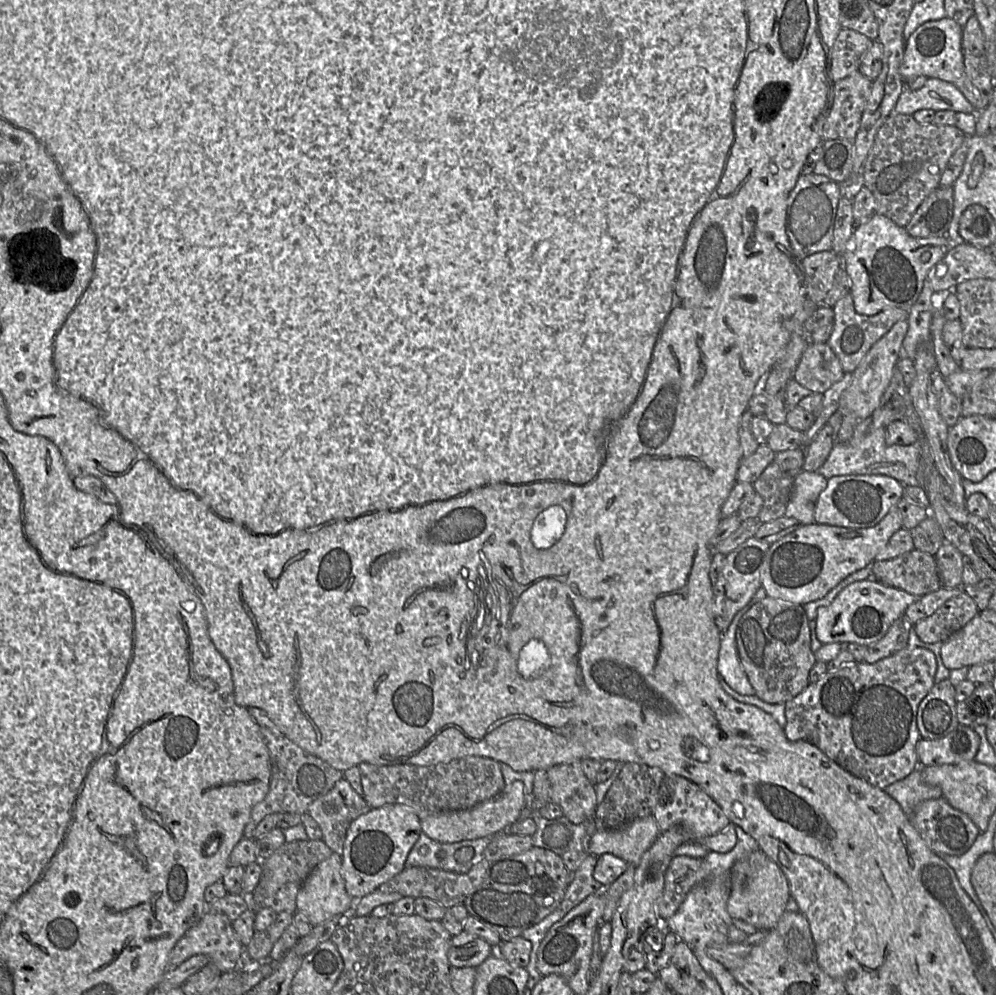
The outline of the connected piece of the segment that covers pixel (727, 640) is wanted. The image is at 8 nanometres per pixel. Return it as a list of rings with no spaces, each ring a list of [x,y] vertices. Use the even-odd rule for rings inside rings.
[[[747,604],[741,609],[734,616],[727,630],[722,633],[717,663],[717,670],[720,677],[734,691],[747,696],[755,695],[755,690],[750,684],[740,661],[736,642],[736,629],[741,618],[750,607],[751,604]]]

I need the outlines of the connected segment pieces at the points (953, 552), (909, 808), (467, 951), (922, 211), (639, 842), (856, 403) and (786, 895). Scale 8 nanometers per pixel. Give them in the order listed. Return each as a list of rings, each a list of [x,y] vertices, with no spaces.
[[[944,542],[934,555],[940,576],[941,587],[962,587],[962,573],[965,561],[961,552],[951,543]]]
[[[919,768],[886,787],[884,791],[899,803],[908,818],[919,803],[943,797],[939,786],[928,785],[923,781]]]
[[[467,931],[452,937],[448,961],[453,967],[479,966],[491,954],[493,947],[483,938]]]
[[[939,186],[917,208],[905,227],[906,232],[914,238],[947,236],[953,217],[953,206],[953,186]]]
[[[651,814],[617,829],[597,829],[587,840],[587,852],[597,857],[610,853],[636,866],[659,834]]]
[[[898,321],[872,346],[852,372],[851,383],[840,397],[837,412],[842,416],[854,416],[858,421],[872,415],[892,379],[897,361],[904,355],[903,340],[907,330],[908,321]]]
[[[754,851],[750,855],[750,870],[748,879],[741,888],[732,886],[727,901],[727,912],[733,919],[743,920],[753,925],[757,930],[773,929],[786,911],[791,898],[789,882],[779,866],[764,852]]]

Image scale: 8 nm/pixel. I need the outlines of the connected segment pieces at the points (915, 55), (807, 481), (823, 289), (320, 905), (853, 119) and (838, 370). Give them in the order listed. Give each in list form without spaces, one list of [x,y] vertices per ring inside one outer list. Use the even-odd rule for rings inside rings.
[[[943,18],[920,25],[906,40],[900,65],[900,74],[905,82],[919,76],[938,78],[954,84],[976,111],[979,93],[966,74],[962,47],[963,27],[954,19]]]
[[[801,470],[794,478],[793,491],[784,515],[802,524],[815,522],[816,502],[826,486],[827,478],[818,471]]]
[[[821,251],[801,260],[806,277],[807,299],[815,305],[823,304],[828,291],[832,288],[835,275],[842,267],[842,258],[833,251]]]
[[[337,853],[319,863],[300,888],[296,906],[313,926],[348,911],[355,901],[347,893],[342,876],[342,856]]]
[[[859,71],[834,83],[833,102],[822,124],[823,140],[855,140],[872,83]]]
[[[809,342],[793,373],[793,378],[813,393],[824,393],[842,379],[844,370],[827,342]]]

